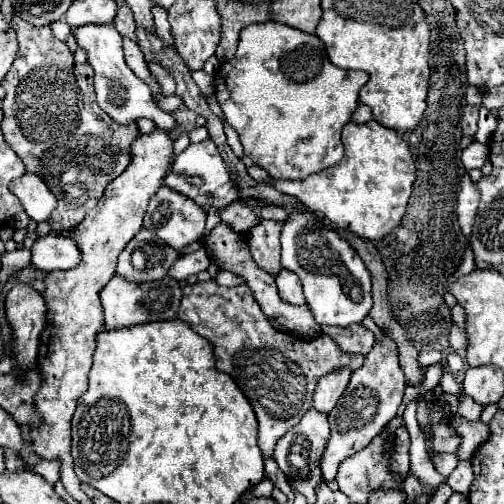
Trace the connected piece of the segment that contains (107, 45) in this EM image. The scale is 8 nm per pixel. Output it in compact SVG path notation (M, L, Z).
M82 25L82 27L74 27L72 35L76 37L76 43L80 49L86 51L88 63L94 69L94 89L96 89L96 101L100 105L100 109L116 123L120 125L128 125L140 117L148 117L152 121L156 121L158 127L172 131L176 127L176 119L164 111L160 111L156 107L156 103L152 101L152 91L150 87L140 81L132 69L124 63L124 53L122 53L122 37L120 33L114 29L114 25Z

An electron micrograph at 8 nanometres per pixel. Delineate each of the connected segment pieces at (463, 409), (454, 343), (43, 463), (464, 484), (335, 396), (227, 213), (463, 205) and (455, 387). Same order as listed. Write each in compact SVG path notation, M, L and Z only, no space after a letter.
M464 395L464 397L460 399L458 415L462 415L464 419L468 419L468 421L476 421L476 419L480 419L480 411L482 411L482 405L474 403L470 397Z
M452 323L452 329L450 330L449 333L449 343L450 346L454 350L461 350L461 349L466 349L467 347L467 336L464 331L460 331L456 325Z
M41 460L38 465L30 466L26 464L27 471L36 471L38 475L44 475L50 485L54 485L60 479L60 461L56 460Z
M460 461L458 467L448 475L446 483L452 487L452 491L466 495L470 485L472 485L472 479L474 479L474 473L472 473L470 461Z
M340 367L340 369L334 369L332 373L324 375L316 385L314 409L320 409L324 415L328 415L330 409L340 399L340 395L344 393L344 389L346 389L346 385L350 381L350 373L352 371L348 367Z
M236 201L234 205L220 209L220 217L222 217L222 221L230 223L232 229L238 233L246 233L254 225L260 223L260 213L252 207L248 207L244 201Z
M466 173L460 181L460 193L458 193L458 223L466 237L470 237L478 203L480 203L480 191L476 189L476 183Z
M447 371L443 372L440 386L444 393L452 394L460 397L462 393L462 388L455 380L455 378Z

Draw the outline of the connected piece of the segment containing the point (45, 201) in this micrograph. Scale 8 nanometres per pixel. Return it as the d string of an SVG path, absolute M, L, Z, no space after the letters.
M26 173L20 179L12 181L10 191L22 201L24 211L34 221L48 221L50 213L56 207L56 197L34 173Z

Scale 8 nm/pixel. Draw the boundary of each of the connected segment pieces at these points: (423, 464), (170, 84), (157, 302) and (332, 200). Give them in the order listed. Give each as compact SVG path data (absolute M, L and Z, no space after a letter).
M410 403L406 407L402 419L404 419L404 425L410 433L410 469L420 479L422 487L438 489L438 485L444 483L444 477L434 469L434 465L430 463L430 459L426 455L426 439L424 439L424 433L420 431L420 427L418 427L414 403Z
M150 63L148 67L150 67L152 77L154 77L156 83L160 85L160 91L162 91L164 95L172 95L172 93L174 93L174 79L166 73L166 69L162 69L158 63Z
M112 277L112 281L100 291L100 301L104 307L104 329L124 329L140 323L152 323L152 321L166 321L166 319L176 319L178 307L180 307L180 285L172 277L164 277L160 281L152 281L150 289L144 285L134 285L128 283L120 277Z
M350 121L342 129L342 143L346 145L346 153L338 165L308 175L302 181L274 181L274 187L286 195L298 197L312 211L320 211L336 227L378 241L400 223L406 211L416 179L410 149L394 129L386 129L378 121Z

